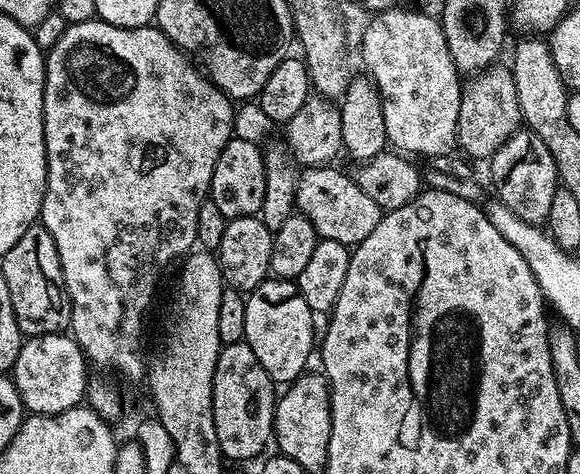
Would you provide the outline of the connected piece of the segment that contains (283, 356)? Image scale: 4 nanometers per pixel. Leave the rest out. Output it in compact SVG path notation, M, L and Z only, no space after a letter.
M268 279L262 281L256 289L250 290L246 294L245 300L245 331L243 340L257 355L261 367L271 376L272 381L282 383L282 381L295 381L303 373L303 368L307 365L307 360L311 357L311 348L317 345L317 326L314 316L305 303L305 299L299 293L299 286L291 279Z

